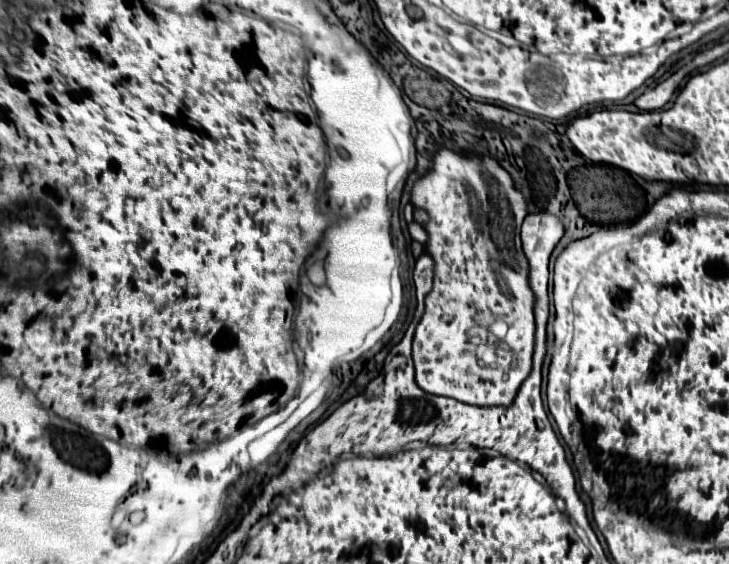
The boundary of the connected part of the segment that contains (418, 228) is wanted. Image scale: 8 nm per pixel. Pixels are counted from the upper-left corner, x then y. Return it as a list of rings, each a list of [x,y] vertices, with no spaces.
[[[415,221],[408,224],[408,232],[412,240],[422,244],[426,243],[426,240],[428,239],[428,235],[424,228]]]

